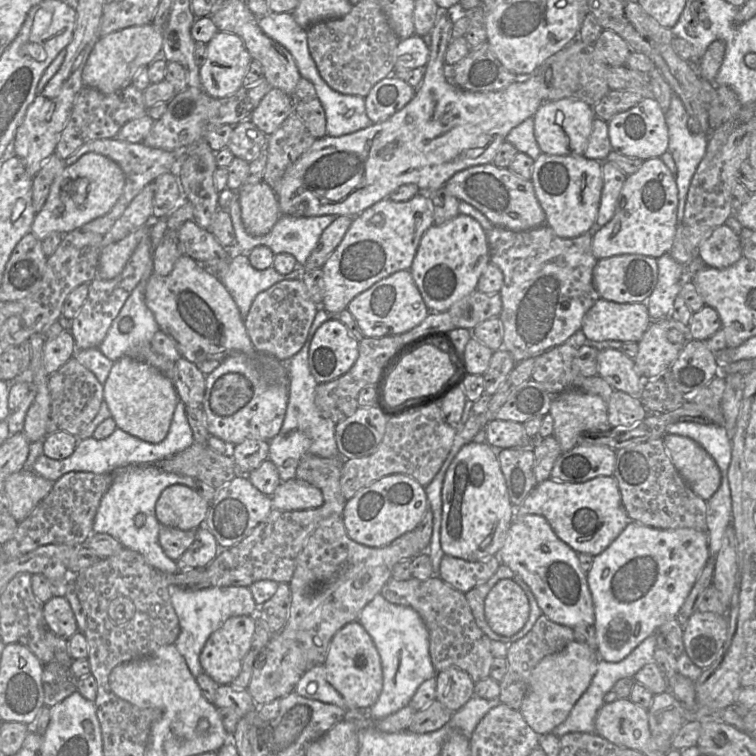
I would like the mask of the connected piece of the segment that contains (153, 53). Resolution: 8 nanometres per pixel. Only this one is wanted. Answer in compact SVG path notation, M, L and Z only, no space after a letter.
M152 23L124 28L100 37L82 72L84 86L95 88L103 94L112 94L127 87L142 67L148 67L161 56L162 44L163 30L155 28Z

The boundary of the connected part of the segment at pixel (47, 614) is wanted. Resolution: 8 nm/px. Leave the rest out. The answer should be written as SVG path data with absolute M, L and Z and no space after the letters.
M54 595L43 604L43 616L48 630L63 639L69 639L78 631L71 606L64 596Z

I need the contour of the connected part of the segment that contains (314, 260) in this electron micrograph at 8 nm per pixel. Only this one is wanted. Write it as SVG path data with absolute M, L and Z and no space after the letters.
M338 216L322 233L317 246L308 257L302 270L322 268L330 255L339 246L352 224L353 217Z

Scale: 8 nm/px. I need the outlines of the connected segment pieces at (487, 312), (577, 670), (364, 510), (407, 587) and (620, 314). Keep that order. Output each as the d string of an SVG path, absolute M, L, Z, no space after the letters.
M475 290L454 303L447 312L456 328L472 330L487 319L499 317L501 310L499 293L485 294Z
M573 640L559 652L544 657L534 667L529 678L528 691L519 709L533 731L539 736L549 734L566 720L574 704L591 683L599 660L595 649Z
M396 473L382 477L347 500L342 518L352 540L369 547L382 547L415 530L427 509L425 487L408 475Z
M433 574L427 580L391 577L382 587L381 594L391 603L413 608L421 616L429 632L429 652L437 672L457 667L468 673L474 683L490 676L495 658L491 652L492 640L477 626L465 593Z
M599 298L585 313L581 330L590 343L608 340L638 342L650 326L652 320L645 303L616 303Z

